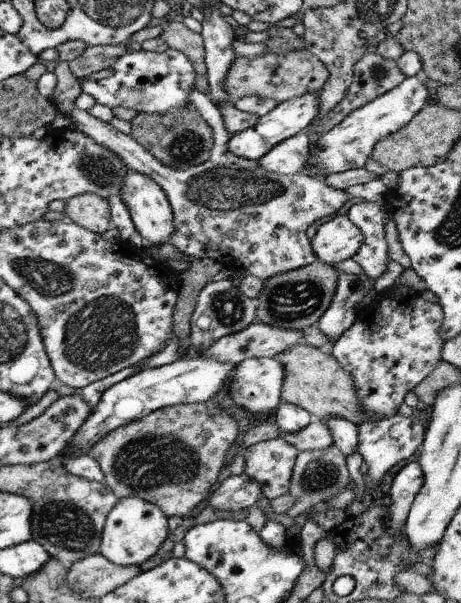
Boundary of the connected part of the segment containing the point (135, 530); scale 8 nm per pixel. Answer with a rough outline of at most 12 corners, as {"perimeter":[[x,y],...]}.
{"perimeter":[[119,498],[98,553],[139,566],[159,550],[167,518],[157,505]]}

